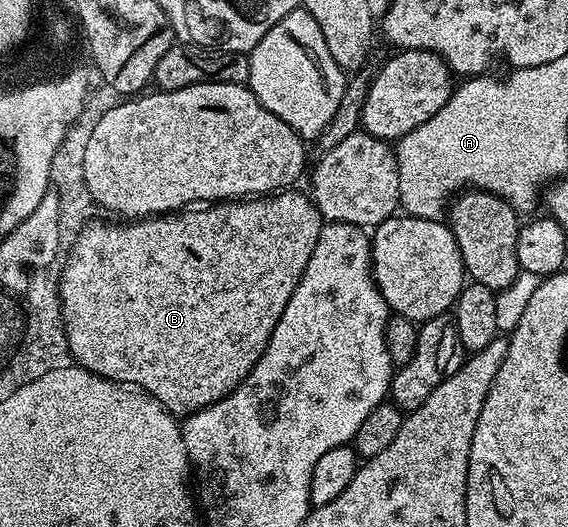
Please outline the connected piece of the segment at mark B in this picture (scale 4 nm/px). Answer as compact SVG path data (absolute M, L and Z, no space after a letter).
M282 190L266 195L264 198L242 198L240 200L231 200L228 202L217 202L212 206L197 206L192 210L178 210L170 212L168 215L151 216L148 218L130 219L128 222L115 222L119 224L104 224L97 218L90 219L81 232L75 236L68 251L73 255L73 260L69 260L69 272L65 272L65 320L69 320L69 340L73 343L73 352L77 352L79 362L89 372L94 372L96 376L102 376L108 380L117 380L120 384L134 384L136 388L142 388L145 392L150 392L156 400L161 403L168 412L172 412L178 418L190 416L193 412L198 412L201 408L210 408L215 402L219 402L228 392L233 392L241 381L247 378L247 374L259 362L271 334L275 330L275 322L283 318L283 309L287 302L291 302L291 294L295 294L295 286L307 266L307 261L311 258L311 250L315 250L315 242L319 242L319 230L323 223L323 217L317 205L313 203L308 195L297 190Z

